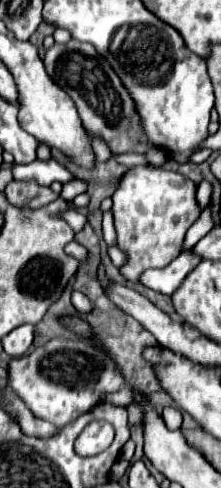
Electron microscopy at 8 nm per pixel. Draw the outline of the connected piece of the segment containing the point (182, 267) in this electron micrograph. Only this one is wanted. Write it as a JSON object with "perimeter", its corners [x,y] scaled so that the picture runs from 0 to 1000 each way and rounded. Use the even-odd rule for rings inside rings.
{"perimeter":[[[864,514],[819,518],[801,531],[783,531],[756,547],[738,551],[665,551],[638,559],[629,576],[674,588],[701,592],[738,605],[774,605],[810,592],[810,584],[828,580],[828,572],[846,568],[855,555],[873,555],[900,543],[910,531],[882,531],[882,523],[864,523]]]}

